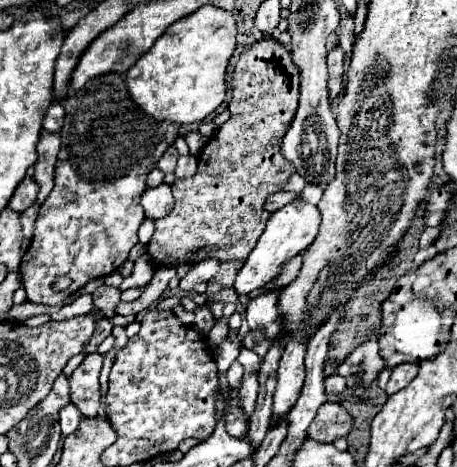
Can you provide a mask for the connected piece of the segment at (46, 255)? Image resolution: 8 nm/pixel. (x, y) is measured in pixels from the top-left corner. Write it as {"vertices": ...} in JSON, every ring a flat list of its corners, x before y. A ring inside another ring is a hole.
{"vertices":[[99,75,87,81,79,91,71,91,63,107,65,125,61,131,61,151,55,167,55,187,47,201,39,207,35,235,19,267,29,301,43,305,59,305,87,281,105,277,127,261,129,251,139,243,137,231,145,219,139,199,147,189,147,175,157,167,163,151,179,137,177,123,155,121,135,107,135,101,131,99,121,75],[61,275,69,275,73,279,67,291,53,289,55,277]]}

